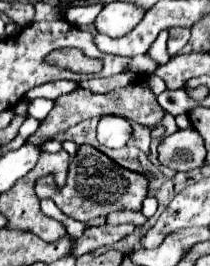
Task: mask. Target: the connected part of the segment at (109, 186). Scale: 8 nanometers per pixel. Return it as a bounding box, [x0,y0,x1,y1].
[36,144,148,220]

